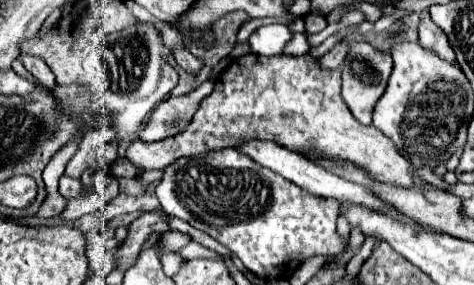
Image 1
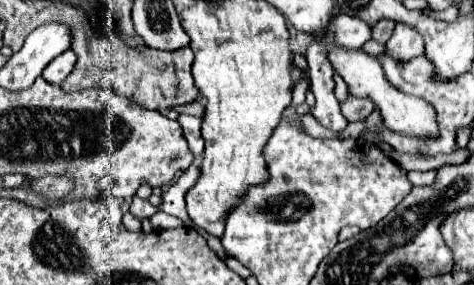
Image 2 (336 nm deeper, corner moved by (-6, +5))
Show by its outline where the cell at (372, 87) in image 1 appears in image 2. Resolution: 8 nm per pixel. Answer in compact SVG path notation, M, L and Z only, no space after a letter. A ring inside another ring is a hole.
M396 25L392 37L386 43L386 51L380 55L382 57L392 57L396 61L410 61L418 55L422 55L422 37L410 29L410 25Z

